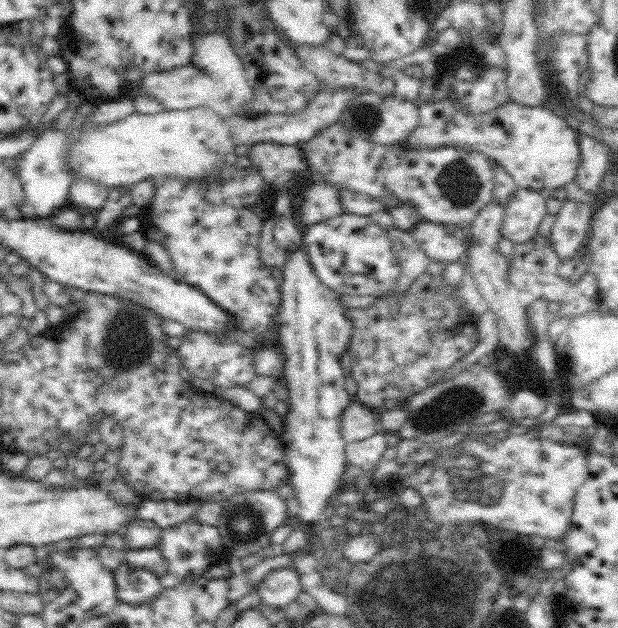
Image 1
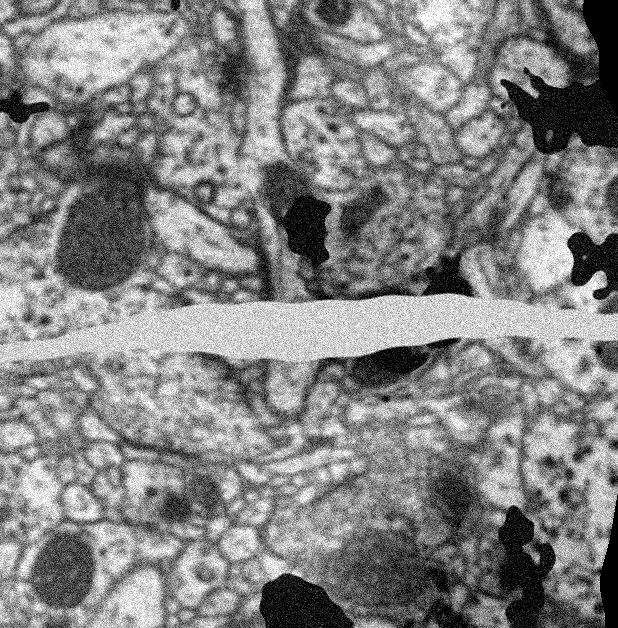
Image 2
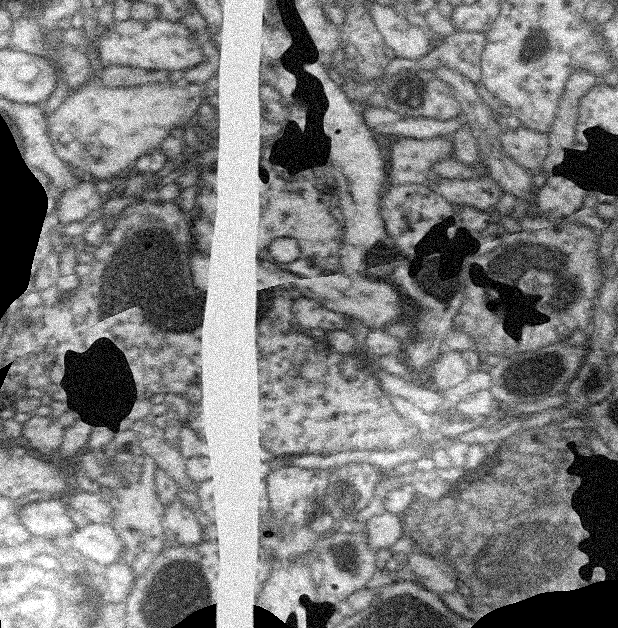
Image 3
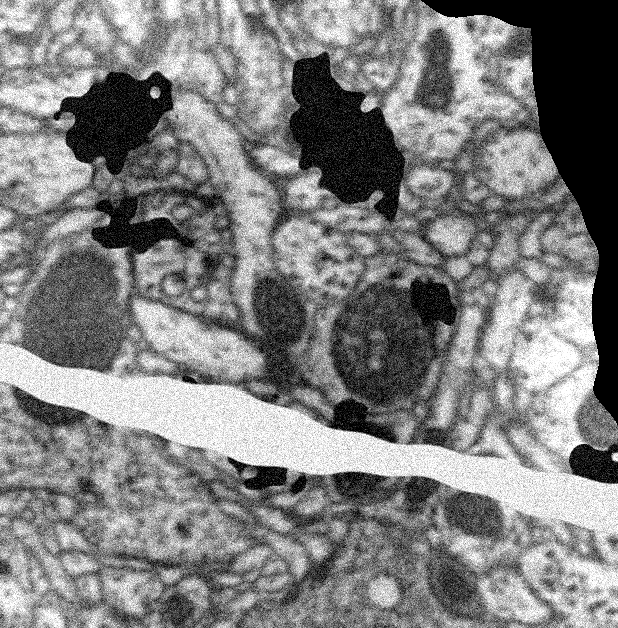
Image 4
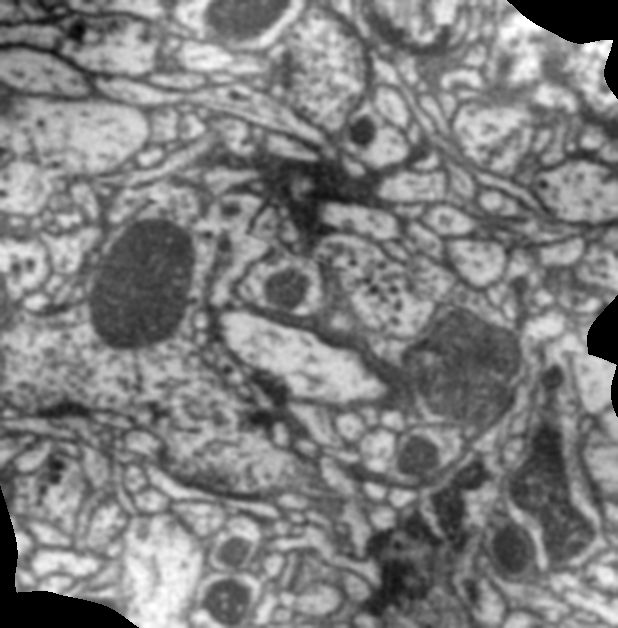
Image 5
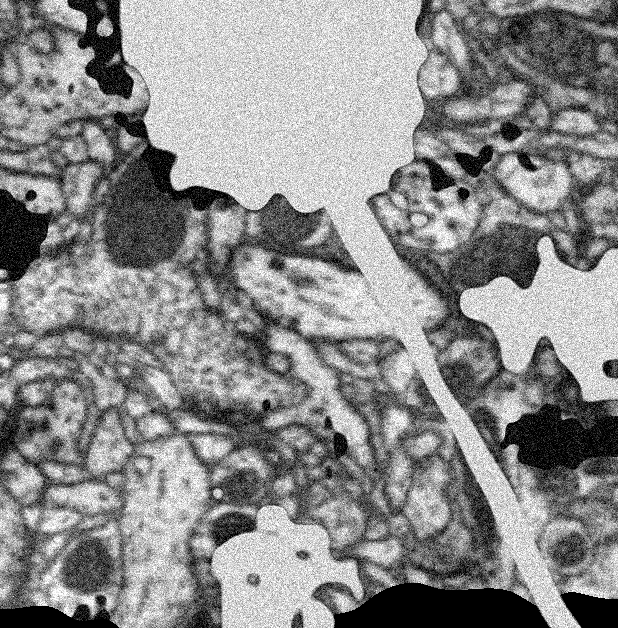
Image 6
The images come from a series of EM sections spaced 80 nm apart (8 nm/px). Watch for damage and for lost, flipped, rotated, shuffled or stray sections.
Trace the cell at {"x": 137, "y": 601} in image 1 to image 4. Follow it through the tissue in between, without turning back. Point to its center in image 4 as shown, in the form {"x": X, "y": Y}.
{"x": 51, "y": 625}

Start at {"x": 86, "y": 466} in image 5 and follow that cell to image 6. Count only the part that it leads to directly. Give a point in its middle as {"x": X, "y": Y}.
{"x": 108, "y": 394}

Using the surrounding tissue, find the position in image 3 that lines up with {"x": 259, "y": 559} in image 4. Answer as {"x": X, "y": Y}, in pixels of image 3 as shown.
{"x": 425, "y": 453}

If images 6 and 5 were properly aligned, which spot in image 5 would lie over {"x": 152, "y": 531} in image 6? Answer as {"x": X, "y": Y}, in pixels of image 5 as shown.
{"x": 151, "y": 601}

